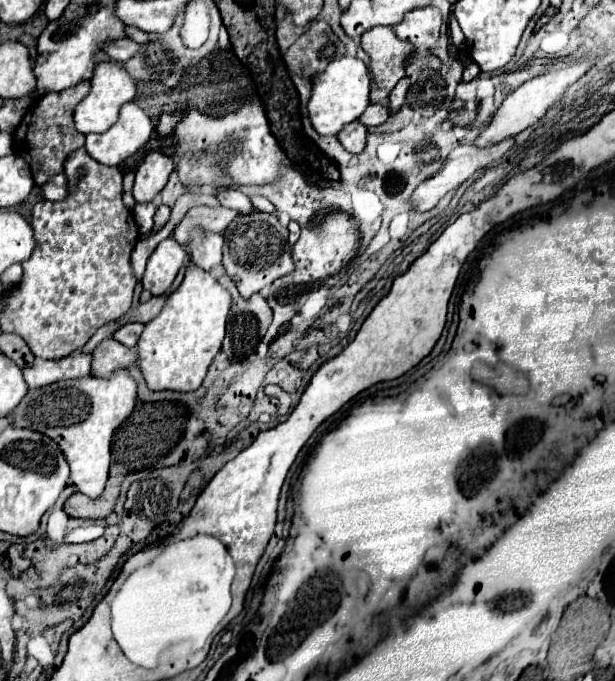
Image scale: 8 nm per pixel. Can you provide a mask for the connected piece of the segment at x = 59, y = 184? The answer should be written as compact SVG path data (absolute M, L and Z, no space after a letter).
M64 174L52 176L46 184L40 186L40 192L42 192L42 198L52 200L52 202L66 198L68 192L66 192L66 178L64 178Z

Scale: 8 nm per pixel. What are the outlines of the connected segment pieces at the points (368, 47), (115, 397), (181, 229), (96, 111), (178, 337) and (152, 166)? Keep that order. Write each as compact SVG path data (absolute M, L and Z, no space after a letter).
M370 28L362 34L362 50L370 56L370 104L390 108L390 92L406 74L406 64L414 52L410 44L398 40L392 28Z
M126 370L112 372L108 378L86 376L82 380L60 380L38 392L26 394L8 420L12 426L42 432L60 444L62 454L70 466L70 482L78 492L98 498L108 480L110 444L116 428L132 414L136 404L136 382Z
M196 206L192 208L184 220L176 226L174 230L174 238L186 246L188 242L188 232L192 228L204 228L204 230L210 230L210 232L224 232L226 226L236 218L238 212L234 212L232 208L226 208L226 206Z
M98 62L94 68L94 76L90 80L90 92L88 96L74 108L74 124L76 130L82 134L90 132L106 132L116 120L118 120L118 110L122 104L132 102L136 96L136 84L134 78L116 62Z
M198 266L186 268L180 286L166 298L162 312L144 324L136 344L138 366L150 390L190 392L202 384L212 358L222 346L230 302L230 292L210 272Z
M150 152L136 170L136 180L132 188L134 200L152 202L152 198L160 194L162 188L166 186L172 170L174 170L174 162L170 156L164 156L160 152Z

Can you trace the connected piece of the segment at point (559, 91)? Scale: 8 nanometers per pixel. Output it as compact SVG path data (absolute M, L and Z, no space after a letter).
M580 60L580 62L574 62L574 64L566 66L566 68L548 70L548 72L544 72L544 74L538 74L538 76L534 76L532 80L528 80L526 84L522 84L518 90L514 90L512 94L508 94L508 96L504 98L502 106L500 106L498 112L492 116L490 124L488 124L488 126L478 134L478 138L474 140L474 146L480 148L480 146L498 144L498 142L502 142L502 140L506 140L506 138L518 136L522 130L526 130L528 126L536 124L536 122L546 114L546 110L548 110L554 102L558 102L558 98L564 94L564 90L566 90L570 84L574 84L582 74L586 74L586 72L590 70L590 66L592 66L592 62Z

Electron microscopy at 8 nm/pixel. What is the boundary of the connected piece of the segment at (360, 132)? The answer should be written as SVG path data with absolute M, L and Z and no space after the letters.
M354 122L354 124L346 124L346 128L342 128L342 132L336 134L336 138L340 140L340 144L352 152L352 154L360 154L366 146L366 136L368 136L368 130L360 124L360 122Z

